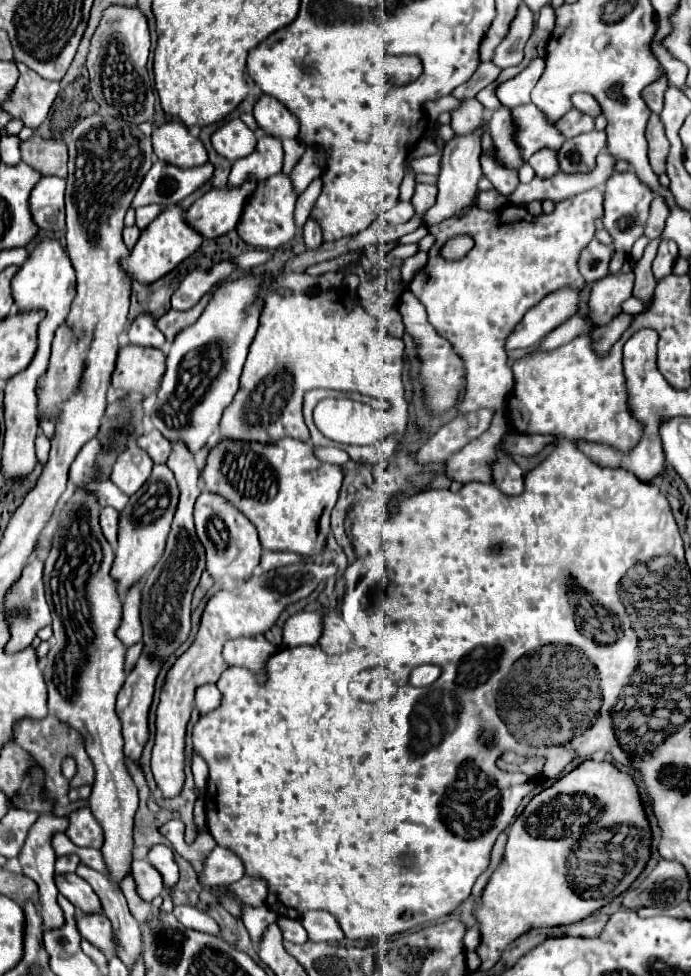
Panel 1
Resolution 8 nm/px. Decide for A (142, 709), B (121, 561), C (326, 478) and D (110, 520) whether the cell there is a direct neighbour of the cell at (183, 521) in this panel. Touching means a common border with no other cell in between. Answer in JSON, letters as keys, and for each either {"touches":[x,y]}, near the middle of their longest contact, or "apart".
{"A":{"touches":[151,659]},"B":{"touches":[171,520]},"C":{"touches":[200,480]},"D":"apart"}

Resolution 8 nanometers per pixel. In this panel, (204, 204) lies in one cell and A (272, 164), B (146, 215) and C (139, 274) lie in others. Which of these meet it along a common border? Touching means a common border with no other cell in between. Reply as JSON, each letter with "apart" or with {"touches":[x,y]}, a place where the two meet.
{"A":{"touches":[244,181]},"B":"apart","C":{"touches":[191,226]}}

